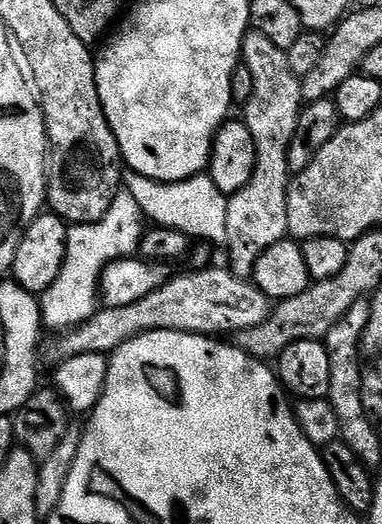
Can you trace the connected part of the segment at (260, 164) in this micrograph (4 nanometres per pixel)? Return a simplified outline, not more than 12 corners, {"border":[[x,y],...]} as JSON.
{"border":[[266,34],[244,35],[254,94],[250,182],[228,197],[227,263],[251,277],[288,236],[288,151],[301,77]]}

